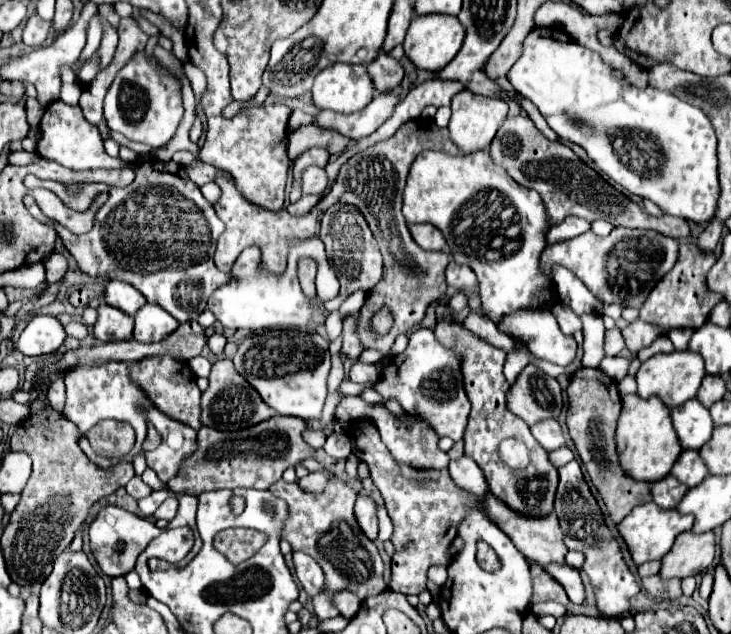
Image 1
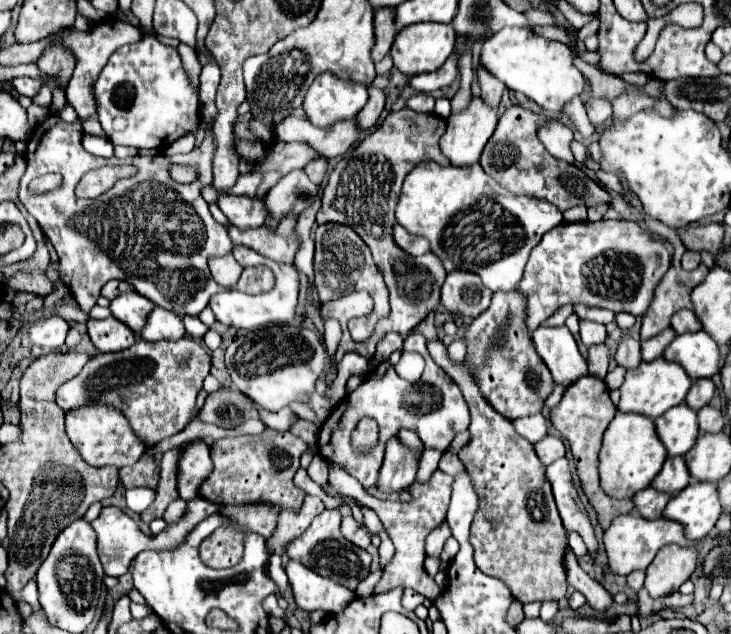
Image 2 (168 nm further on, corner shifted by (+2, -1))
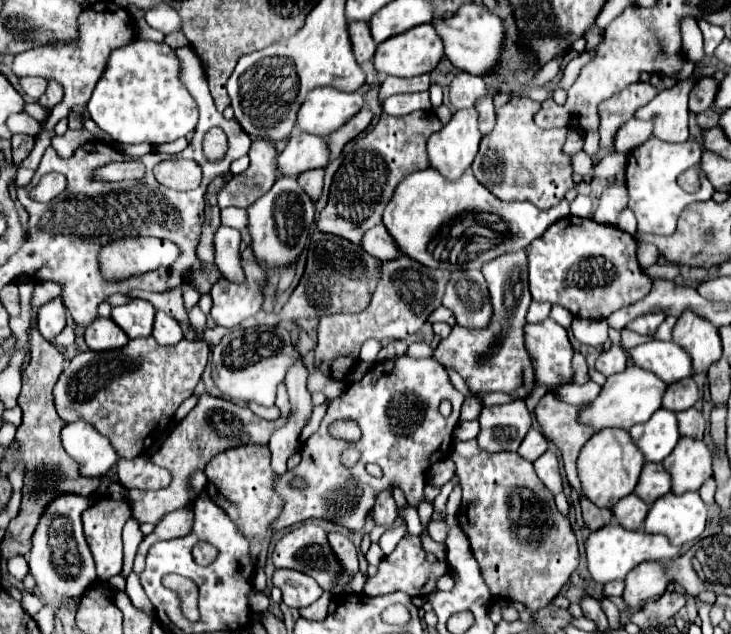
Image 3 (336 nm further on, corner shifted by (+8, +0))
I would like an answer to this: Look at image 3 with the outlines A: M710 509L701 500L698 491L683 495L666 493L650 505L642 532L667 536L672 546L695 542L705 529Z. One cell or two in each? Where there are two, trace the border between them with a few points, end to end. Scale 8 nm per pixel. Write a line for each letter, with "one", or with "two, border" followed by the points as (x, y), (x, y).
A: one

